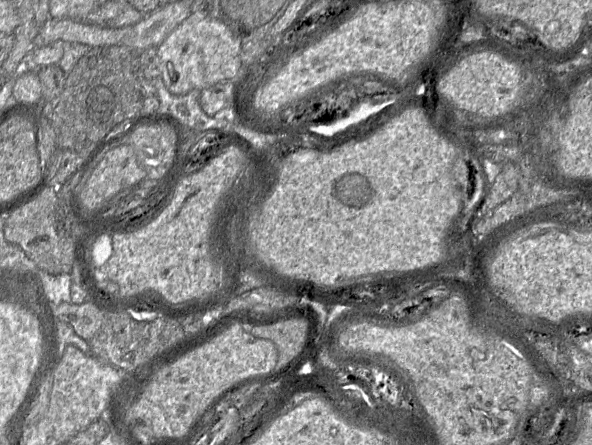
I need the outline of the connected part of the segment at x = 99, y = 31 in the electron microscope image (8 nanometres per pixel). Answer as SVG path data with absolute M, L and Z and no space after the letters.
M49 17L40 32L34 39L34 48L46 46L56 41L77 42L90 47L110 46L122 44L122 40L131 35L132 27L111 28L98 26L83 20L73 20L69 18L55 19Z

